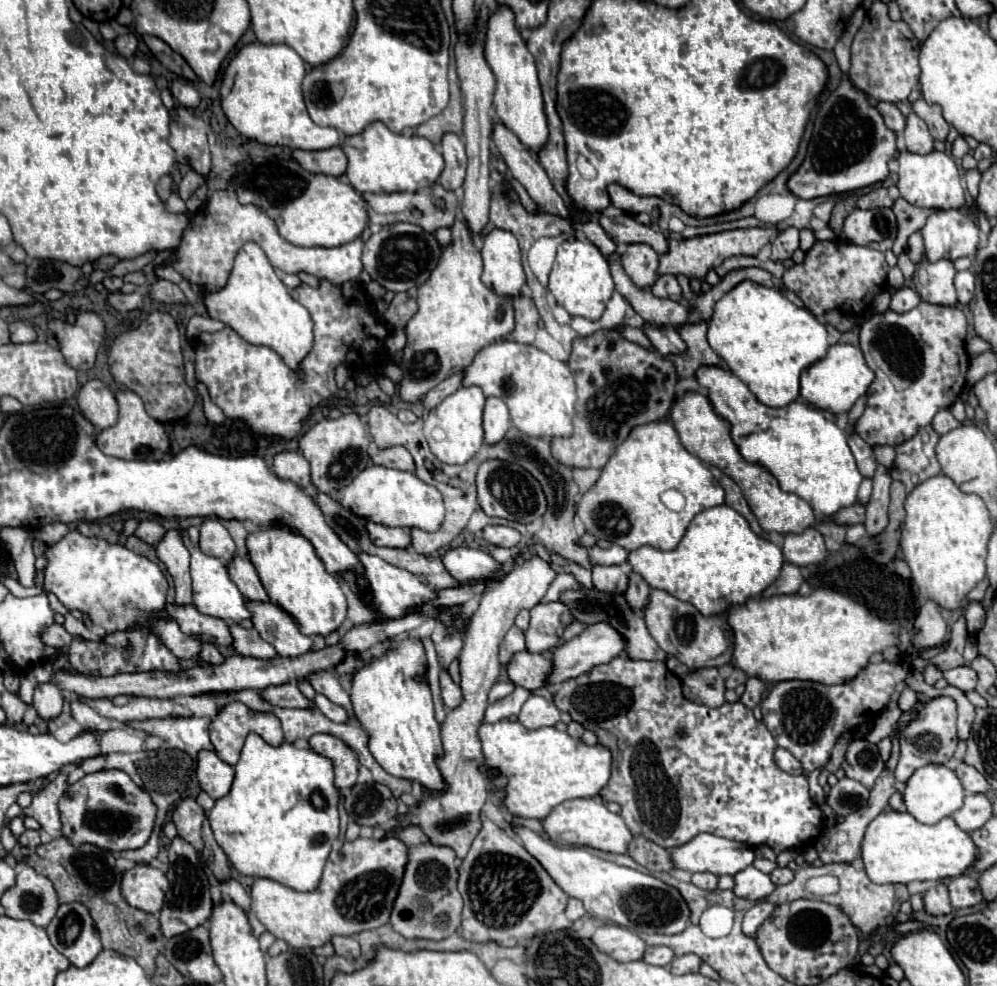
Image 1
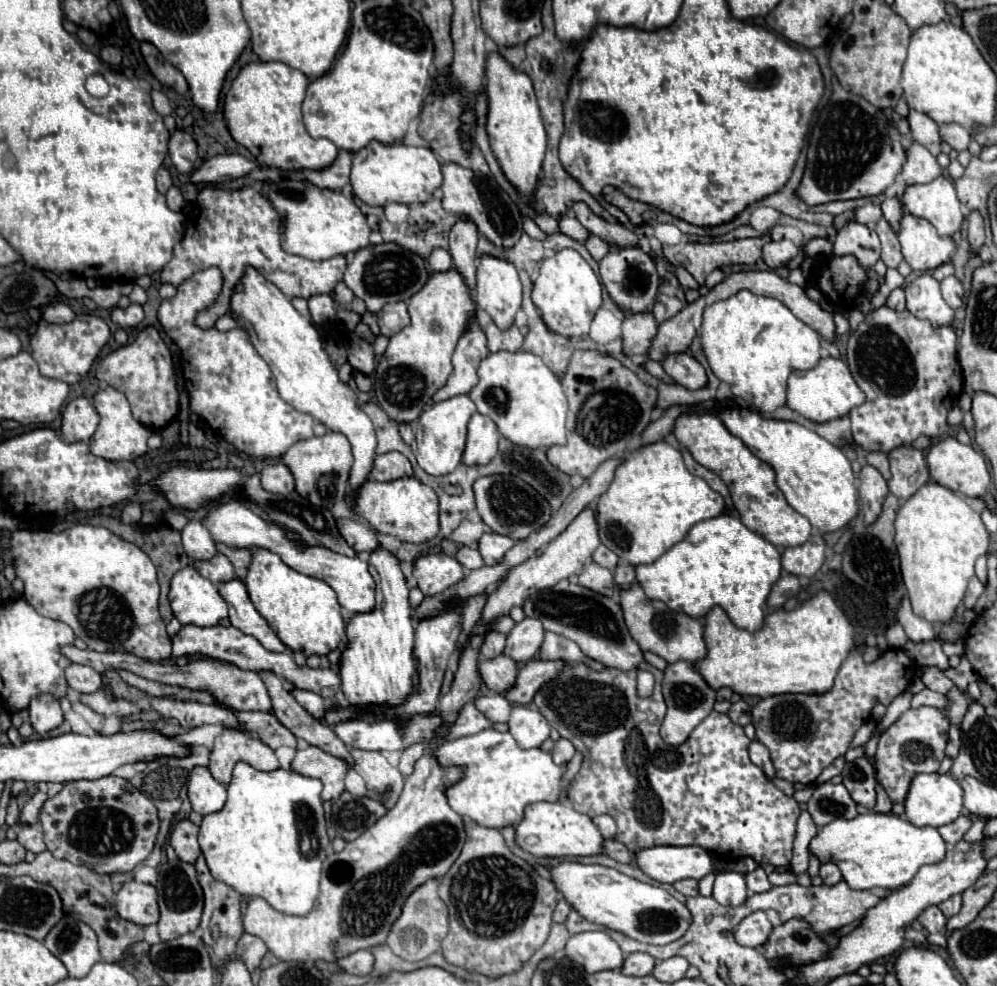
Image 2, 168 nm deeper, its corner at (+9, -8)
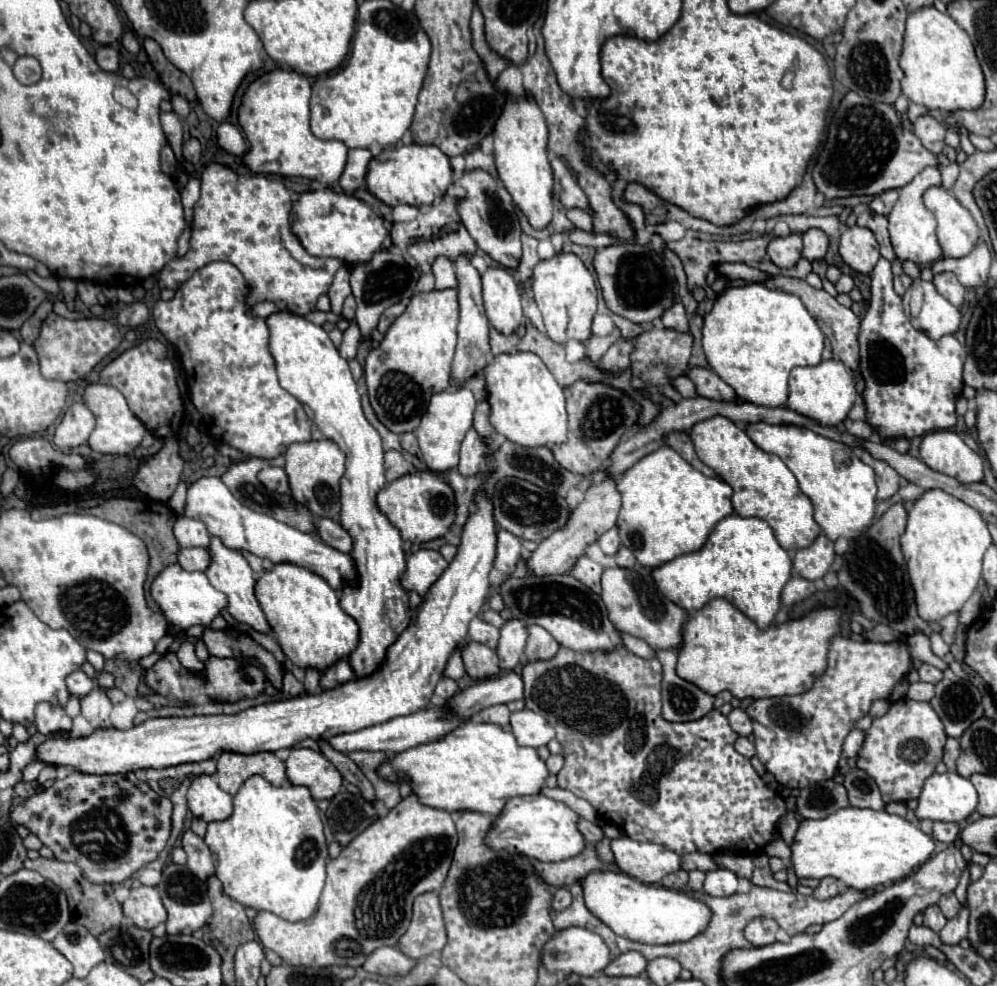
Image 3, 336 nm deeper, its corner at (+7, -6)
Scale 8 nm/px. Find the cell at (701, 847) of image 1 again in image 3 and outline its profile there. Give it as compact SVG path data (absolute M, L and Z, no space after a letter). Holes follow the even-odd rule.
M627 836L611 840L617 866L635 880L657 884L665 876L681 870L683 856L655 842L637 842Z

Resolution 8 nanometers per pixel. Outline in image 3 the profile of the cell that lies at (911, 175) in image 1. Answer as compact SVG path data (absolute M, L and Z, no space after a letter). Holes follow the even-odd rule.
M931 186L923 194L923 202L925 208L937 218L937 238L943 248L943 256L967 256L979 240L979 228L969 210L963 208L943 186Z

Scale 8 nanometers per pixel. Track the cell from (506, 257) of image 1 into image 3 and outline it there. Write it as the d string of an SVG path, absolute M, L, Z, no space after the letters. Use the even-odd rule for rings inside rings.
M487 268L481 274L485 314L495 330L513 334L523 320L523 298L517 280L505 268Z

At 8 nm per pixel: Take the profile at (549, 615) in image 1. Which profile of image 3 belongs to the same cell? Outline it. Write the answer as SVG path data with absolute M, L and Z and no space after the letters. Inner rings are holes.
M513 618L505 622L505 626L501 628L501 638L497 646L501 670L515 670L519 666L527 646L527 638L529 638L529 632L523 620Z

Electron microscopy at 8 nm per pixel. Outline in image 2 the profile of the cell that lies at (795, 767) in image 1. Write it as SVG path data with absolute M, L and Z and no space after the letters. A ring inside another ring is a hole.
M753 740L749 744L749 758L755 766L759 766L769 778L775 776L775 768L773 768L773 762L769 758L769 750L759 742L759 740Z

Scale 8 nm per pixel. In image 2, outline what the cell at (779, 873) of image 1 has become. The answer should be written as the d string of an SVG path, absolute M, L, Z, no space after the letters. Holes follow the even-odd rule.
M761 866L755 868L753 872L745 874L745 882L747 882L747 888L753 890L753 892L765 892L765 890L771 888L771 884L767 880L767 874L765 874L765 870Z

